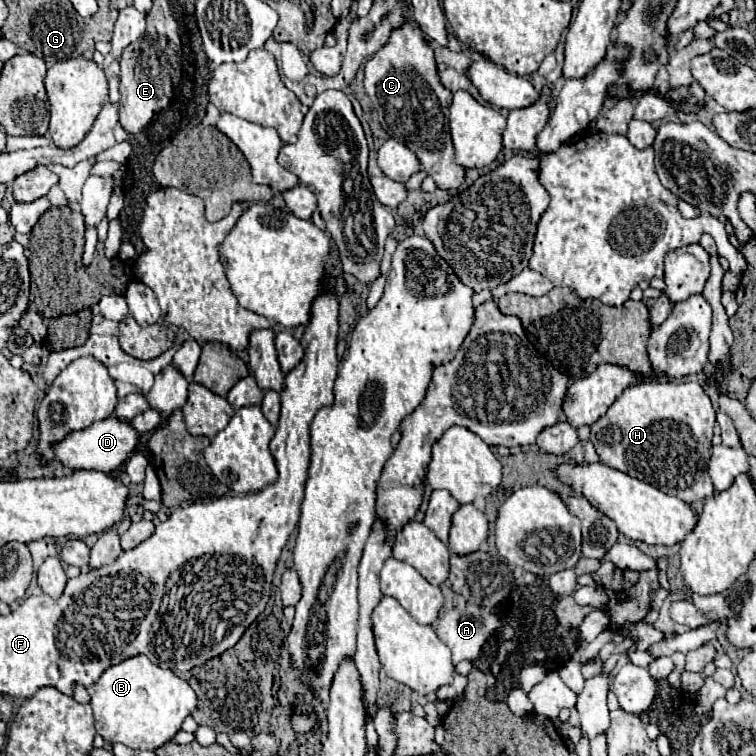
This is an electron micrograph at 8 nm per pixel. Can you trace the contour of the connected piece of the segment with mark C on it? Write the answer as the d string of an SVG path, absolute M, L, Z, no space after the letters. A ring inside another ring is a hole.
M405 20L403 26L391 32L387 44L367 60L363 82L385 132L403 142L417 156L437 188L459 188L465 180L465 168L453 160L453 144L449 144L449 106L453 94L441 84L433 50L423 40L423 32L415 22ZM425 86L429 86L429 100L421 98Z

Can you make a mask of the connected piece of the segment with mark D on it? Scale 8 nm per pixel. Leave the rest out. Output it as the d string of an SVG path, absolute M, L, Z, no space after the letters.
M109 416L105 420L93 422L85 430L71 432L65 440L55 444L53 448L55 448L57 460L61 460L63 466L69 466L73 470L111 472L131 456L131 452L135 450L137 440L139 440L139 434L135 432L135 428L131 428L131 422L119 420L117 416Z

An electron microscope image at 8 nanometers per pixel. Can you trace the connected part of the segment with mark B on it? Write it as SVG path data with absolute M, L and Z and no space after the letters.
M143 654L109 666L101 678L89 686L89 696L95 728L103 740L111 744L121 742L133 750L155 750L171 740L197 704L195 692L187 680L153 664Z

